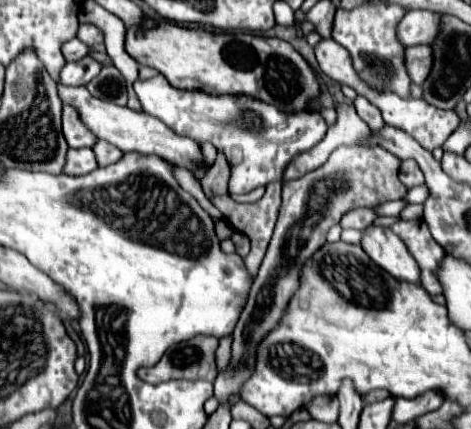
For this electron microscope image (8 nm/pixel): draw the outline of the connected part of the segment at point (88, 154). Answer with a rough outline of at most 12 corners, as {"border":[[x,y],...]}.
{"border":[[91,148],[67,152],[65,174],[83,176],[97,168]]}

